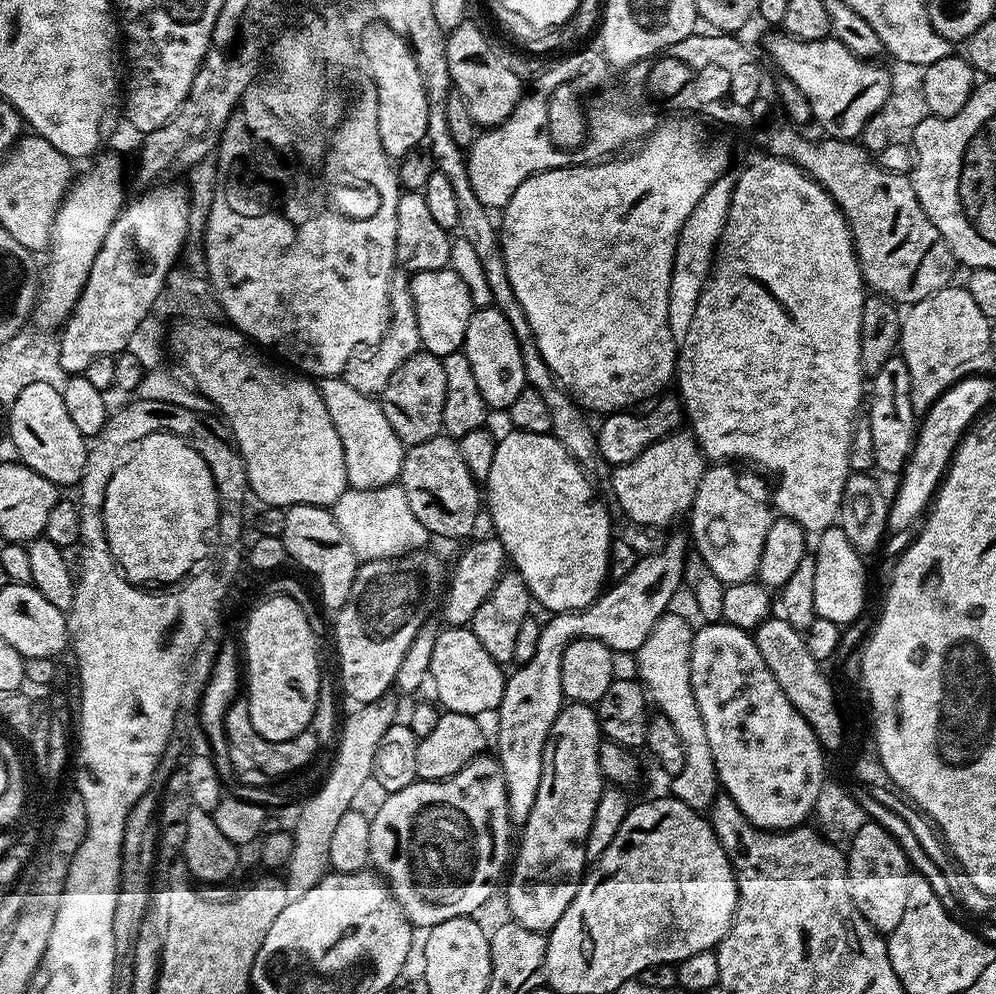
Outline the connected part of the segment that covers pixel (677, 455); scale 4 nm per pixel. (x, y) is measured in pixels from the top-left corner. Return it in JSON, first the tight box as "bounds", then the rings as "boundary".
{"bounds":[610,430,706,528],"boundary":[[[677,430],[642,450],[634,462],[615,465],[610,472],[612,492],[621,510],[634,523],[645,524],[648,528],[664,528],[691,509],[705,467],[706,457],[695,436],[691,431]]]}

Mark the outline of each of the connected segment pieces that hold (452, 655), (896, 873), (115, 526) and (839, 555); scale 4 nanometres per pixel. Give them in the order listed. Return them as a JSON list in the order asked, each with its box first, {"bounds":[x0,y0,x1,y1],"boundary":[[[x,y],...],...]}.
[{"bounds":[428,626,506,717],"boundary":[[[468,626],[441,627],[431,655],[428,675],[430,687],[436,691],[435,699],[441,709],[467,716],[483,717],[483,712],[495,713],[502,702],[506,672],[490,654]]]},{"bounds":[846,822,910,934],"boundary":[[[871,822],[861,823],[850,838],[852,849],[846,852],[850,898],[871,928],[881,934],[892,932],[902,922],[902,914],[906,914],[910,883],[908,856],[888,831]]]},{"bounds":[102,432,222,581],"boundary":[[[172,432],[146,434],[146,438],[137,442],[134,450],[128,454],[120,465],[112,468],[112,477],[106,486],[106,502],[102,509],[104,533],[112,559],[128,578],[135,577],[135,572],[146,571],[148,564],[153,564],[160,571],[162,579],[179,581],[187,577],[197,567],[195,564],[207,554],[208,531],[215,526],[222,511],[214,478],[198,450]]]},{"bounds":[814,526,868,626],"boundary":[[[838,526],[819,533],[814,544],[816,565],[814,566],[814,606],[816,615],[830,618],[830,622],[841,626],[852,624],[864,608],[864,595],[868,592],[868,576],[864,573],[865,557],[846,538]]]}]

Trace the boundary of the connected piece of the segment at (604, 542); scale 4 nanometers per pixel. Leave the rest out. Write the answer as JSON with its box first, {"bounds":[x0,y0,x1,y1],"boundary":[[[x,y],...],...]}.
{"bounds":[486,430,612,613],"boundary":[[[508,430],[508,433],[497,439],[494,450],[494,463],[490,466],[490,474],[486,481],[486,512],[492,515],[492,524],[496,527],[495,539],[500,541],[504,547],[505,557],[510,561],[511,567],[520,573],[530,590],[533,601],[544,608],[549,608],[549,613],[557,612],[578,612],[580,609],[590,606],[597,600],[601,592],[605,591],[606,583],[610,576],[610,561],[612,559],[612,520],[608,517],[608,508],[596,497],[596,492],[592,489],[593,481],[587,472],[578,466],[576,459],[558,442],[551,434],[534,434],[533,432],[518,432]]]}

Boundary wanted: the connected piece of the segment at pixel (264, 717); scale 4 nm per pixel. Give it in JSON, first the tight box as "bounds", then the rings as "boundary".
{"bounds":[242,594,322,742],"boundary":[[[275,594],[269,596],[269,600],[262,601],[248,616],[248,625],[244,628],[244,644],[242,640],[242,656],[246,661],[246,692],[248,688],[246,699],[248,701],[248,709],[250,710],[250,722],[254,726],[254,730],[258,730],[258,734],[262,734],[262,738],[266,738],[270,742],[282,742],[283,740],[294,738],[294,734],[305,731],[311,725],[312,715],[316,712],[316,703],[319,698],[322,669],[320,669],[320,656],[316,653],[318,637],[310,630],[310,622],[306,622],[306,614],[302,614],[298,602],[294,602],[285,596]]]}

